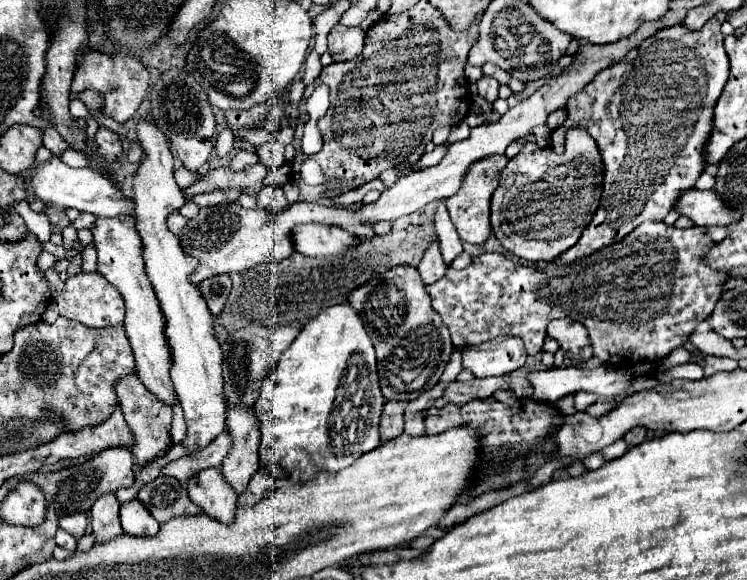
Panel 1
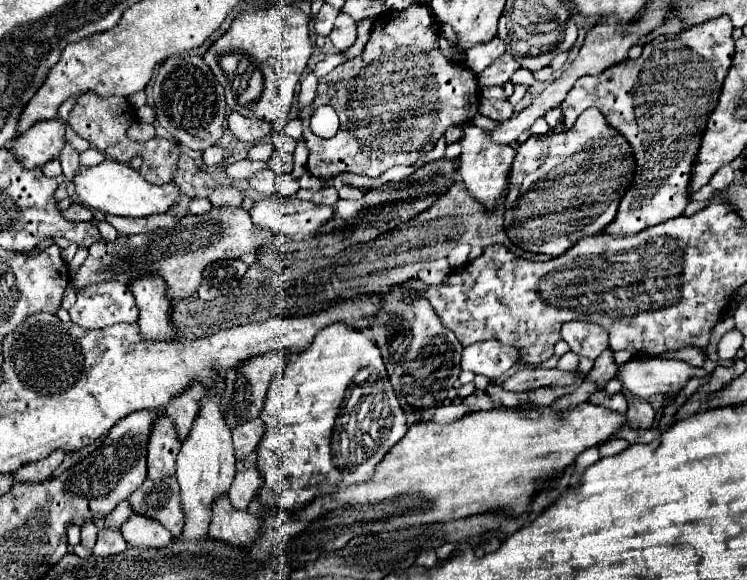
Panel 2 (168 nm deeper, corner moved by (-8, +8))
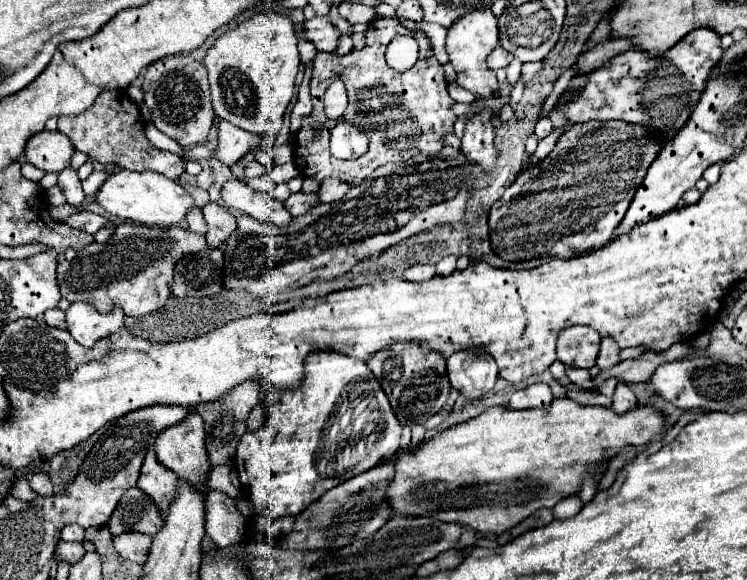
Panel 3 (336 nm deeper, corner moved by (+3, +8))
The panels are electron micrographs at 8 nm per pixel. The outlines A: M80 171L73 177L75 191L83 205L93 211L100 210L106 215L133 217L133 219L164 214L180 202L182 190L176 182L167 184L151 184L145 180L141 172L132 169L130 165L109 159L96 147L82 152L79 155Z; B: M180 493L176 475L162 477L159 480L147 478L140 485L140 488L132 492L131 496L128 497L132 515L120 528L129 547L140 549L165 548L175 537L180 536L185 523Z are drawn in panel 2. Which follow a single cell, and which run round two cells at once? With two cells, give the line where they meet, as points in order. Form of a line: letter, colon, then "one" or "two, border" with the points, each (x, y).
A: two, border (108, 158), (93, 166), (81, 166)
B: two, border (132, 513), (151, 517), (163, 525), (173, 538)

